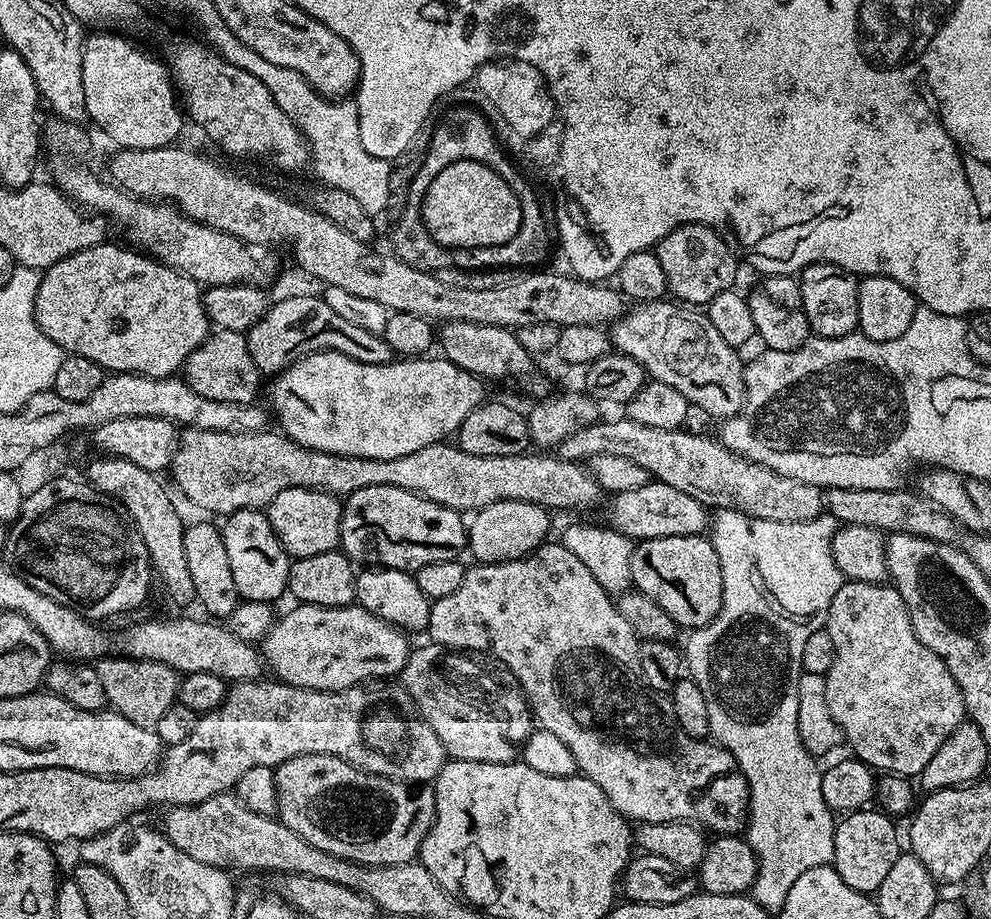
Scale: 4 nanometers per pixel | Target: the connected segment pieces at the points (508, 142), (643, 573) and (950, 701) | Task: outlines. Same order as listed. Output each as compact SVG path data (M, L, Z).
M493 61L482 65L466 83L450 94L460 106L473 106L489 119L507 151L523 153L529 140L543 132L556 118L555 100L547 81L536 67L520 61Z
M703 535L639 541L632 550L632 582L635 591L654 598L684 630L709 624L719 614L724 597L718 554Z
M849 580L841 585L836 588L834 598L830 602L826 625L830 638L834 642L834 662L830 666L828 675L825 676L827 709L830 710L834 722L841 728L841 734L847 747L852 747L851 755L857 760L867 764L873 770L881 768L879 771L884 774L905 778L919 777L920 772L930 758L937 753L942 742L946 741L946 738L954 733L955 728L966 720L962 690L958 690L958 682L954 682L954 674L950 674L950 670L946 670L946 662L942 662L942 658L938 658L938 654L934 654L934 650L922 646L922 642L914 634L914 626L910 622L906 602L902 602L902 594L898 594L898 590L892 587L891 583L871 584L870 582Z

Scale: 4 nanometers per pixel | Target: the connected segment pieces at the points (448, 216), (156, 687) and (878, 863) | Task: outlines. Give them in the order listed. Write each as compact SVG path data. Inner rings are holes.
M463 160L454 162L454 166L446 166L446 170L442 170L438 178L430 182L430 188L426 190L426 196L421 201L420 219L429 232L433 245L440 247L441 244L445 250L498 246L510 242L510 238L518 234L518 226L522 222L522 206L516 197L516 189L506 186L506 182L502 182L502 178L494 174L490 166L482 162Z
M112 654L107 658L97 659L94 667L102 682L102 690L106 690L111 711L130 718L130 722L138 726L155 729L162 713L177 703L181 677L166 664L153 660L129 660L127 656Z
M865 806L850 811L837 823L831 862L831 867L835 868L846 886L865 894L876 893L878 886L882 886L886 879L886 873L894 867L894 862L898 862L902 851L902 836L896 833L896 824L892 821L895 819L883 810L871 812L870 809Z

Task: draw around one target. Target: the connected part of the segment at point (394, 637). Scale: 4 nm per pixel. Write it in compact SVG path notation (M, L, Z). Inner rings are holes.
M355 602L344 608L302 603L295 607L273 623L262 641L267 671L279 683L319 692L340 692L369 680L395 677L404 669L410 651L409 637L393 624L370 614L370 610Z

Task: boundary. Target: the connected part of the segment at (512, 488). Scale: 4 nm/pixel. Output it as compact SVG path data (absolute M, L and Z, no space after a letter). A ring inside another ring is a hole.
M189 428L178 436L176 453L170 465L170 473L176 479L180 492L192 504L205 508L208 512L227 514L243 508L267 509L268 504L282 490L287 488L319 488L331 496L346 498L354 490L366 490L366 486L398 486L402 490L416 492L430 502L438 502L453 508L461 514L471 513L503 500L521 500L539 504L541 508L592 508L600 500L602 489L583 463L561 460L555 454L521 454L518 456L479 456L466 454L455 443L431 444L414 454L402 458L358 458L339 456L329 452L315 452L313 448L303 448L276 430L262 432L219 432L218 430L198 430Z

